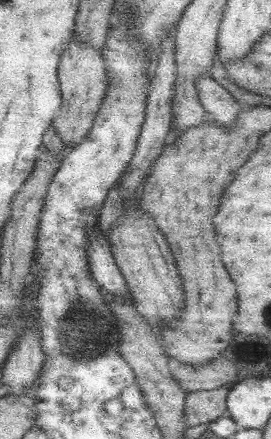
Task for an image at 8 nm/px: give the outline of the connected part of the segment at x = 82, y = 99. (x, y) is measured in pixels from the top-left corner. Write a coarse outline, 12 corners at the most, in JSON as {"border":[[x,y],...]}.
{"border":[[73,38],[51,128],[77,148],[109,88],[103,54]]}

